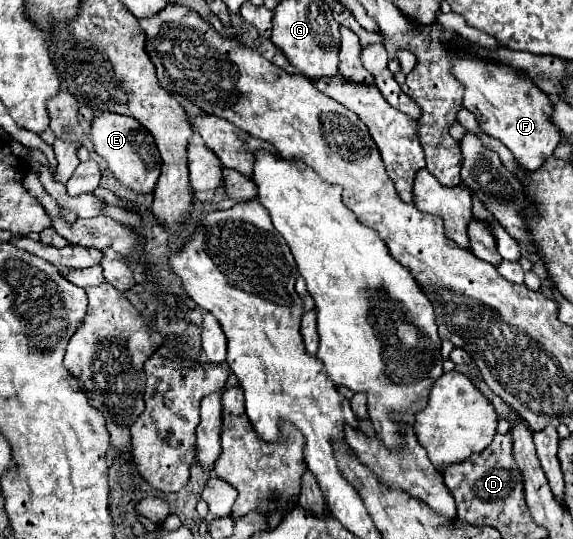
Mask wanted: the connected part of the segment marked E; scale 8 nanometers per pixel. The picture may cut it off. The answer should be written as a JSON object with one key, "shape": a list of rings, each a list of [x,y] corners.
{"shape":[[[101,113],[91,119],[91,141],[95,153],[107,161],[107,167],[117,181],[139,193],[153,193],[161,173],[161,157],[153,137],[137,119],[117,113]]]}

